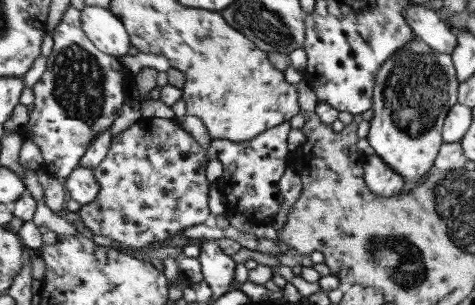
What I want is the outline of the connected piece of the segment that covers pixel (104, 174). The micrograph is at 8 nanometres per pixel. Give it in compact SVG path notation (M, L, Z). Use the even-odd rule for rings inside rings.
M142 117L129 130L113 137L108 155L94 169L100 186L99 196L95 202L81 205L78 227L90 236L108 237L125 248L149 250L148 244L183 234L187 227L211 222L210 183L205 172L208 160L209 153L205 154L203 146L179 125L176 118Z

